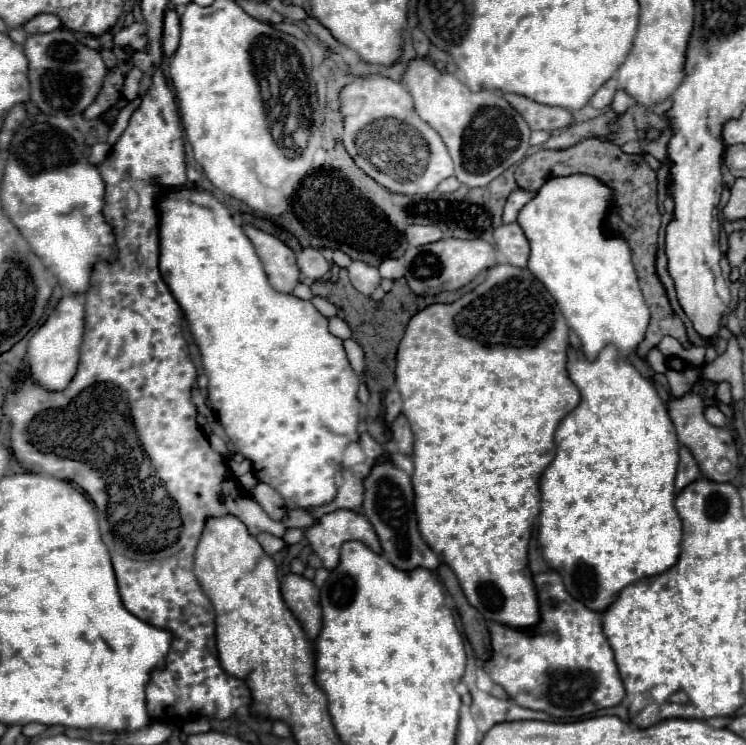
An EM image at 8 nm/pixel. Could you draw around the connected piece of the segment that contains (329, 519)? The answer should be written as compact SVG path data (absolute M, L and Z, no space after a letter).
M337 510L323 516L315 526L307 528L307 540L327 570L339 566L339 550L349 540L363 542L377 554L383 552L373 526L353 510Z

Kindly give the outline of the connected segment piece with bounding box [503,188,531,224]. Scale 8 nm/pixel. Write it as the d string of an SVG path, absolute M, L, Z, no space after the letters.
M515 188L515 190L511 192L511 196L507 198L505 212L503 212L503 224L511 224L511 222L515 222L519 210L521 210L529 200L531 200L531 194L527 194L525 190Z

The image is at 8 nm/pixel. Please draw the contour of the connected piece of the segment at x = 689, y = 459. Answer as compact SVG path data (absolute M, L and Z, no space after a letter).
M681 446L679 456L681 456L681 460L679 460L679 470L677 470L677 478L675 478L675 492L681 492L685 486L689 486L691 482L695 482L701 476L693 454L685 446Z

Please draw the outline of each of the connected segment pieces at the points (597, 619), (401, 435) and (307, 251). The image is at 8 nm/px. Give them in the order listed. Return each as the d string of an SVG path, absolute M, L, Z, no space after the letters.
M557 572L537 574L533 580L537 586L539 606L541 606L541 622L537 630L523 632L505 628L503 624L491 624L489 632L491 632L493 658L483 664L483 670L491 676L495 684L501 684L507 690L509 698L515 704L547 712L553 718L581 718L595 710L621 704L621 700L625 698L625 688L613 658L613 650L603 634L601 614L587 610L579 600L571 598Z
M399 414L393 424L391 424L391 430L393 430L393 442L397 446L399 452L403 454L411 454L413 452L413 432L409 428L409 422L403 414Z
M303 248L301 254L297 254L297 264L301 274L307 276L309 280L321 280L331 270L331 264L323 258L321 250L317 248Z

